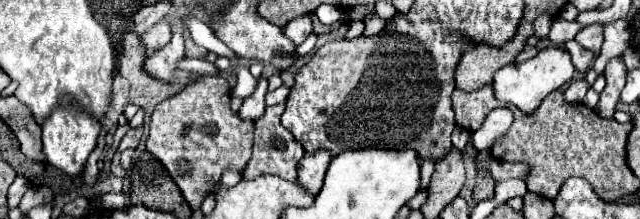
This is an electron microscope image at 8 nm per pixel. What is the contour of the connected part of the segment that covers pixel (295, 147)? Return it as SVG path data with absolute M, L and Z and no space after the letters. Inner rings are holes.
M277 104L277 106L269 106L265 110L265 114L255 122L255 144L253 144L253 156L251 160L247 162L241 178L245 180L251 180L251 178L257 178L261 174L275 174L283 180L289 180L289 182L295 182L297 180L297 164L299 160L303 158L305 150L303 150L303 144L295 140L295 136L291 136L291 132L287 132L281 122L279 122L279 106L285 106L285 104Z

